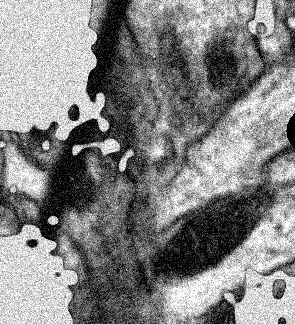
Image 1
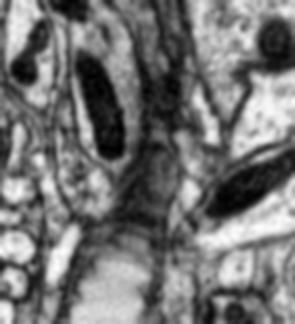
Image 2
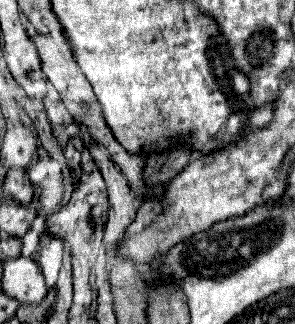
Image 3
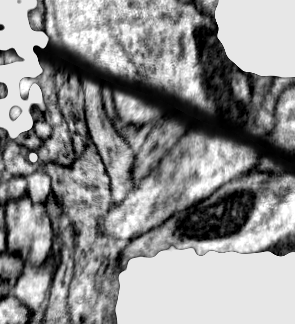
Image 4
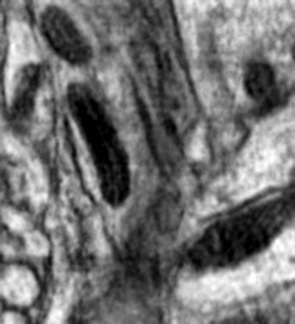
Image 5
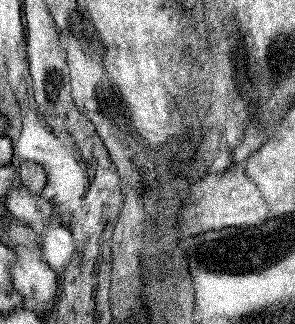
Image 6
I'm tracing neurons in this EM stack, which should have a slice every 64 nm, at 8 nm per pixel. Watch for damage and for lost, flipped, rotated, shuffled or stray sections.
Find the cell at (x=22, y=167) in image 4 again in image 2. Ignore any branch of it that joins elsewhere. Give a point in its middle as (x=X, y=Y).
(x=15, y=189)

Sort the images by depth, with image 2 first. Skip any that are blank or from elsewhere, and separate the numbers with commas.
2, 5, 1, 6, 3, 4

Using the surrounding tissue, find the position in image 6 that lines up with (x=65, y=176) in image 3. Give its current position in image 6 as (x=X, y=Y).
(x=81, y=169)

